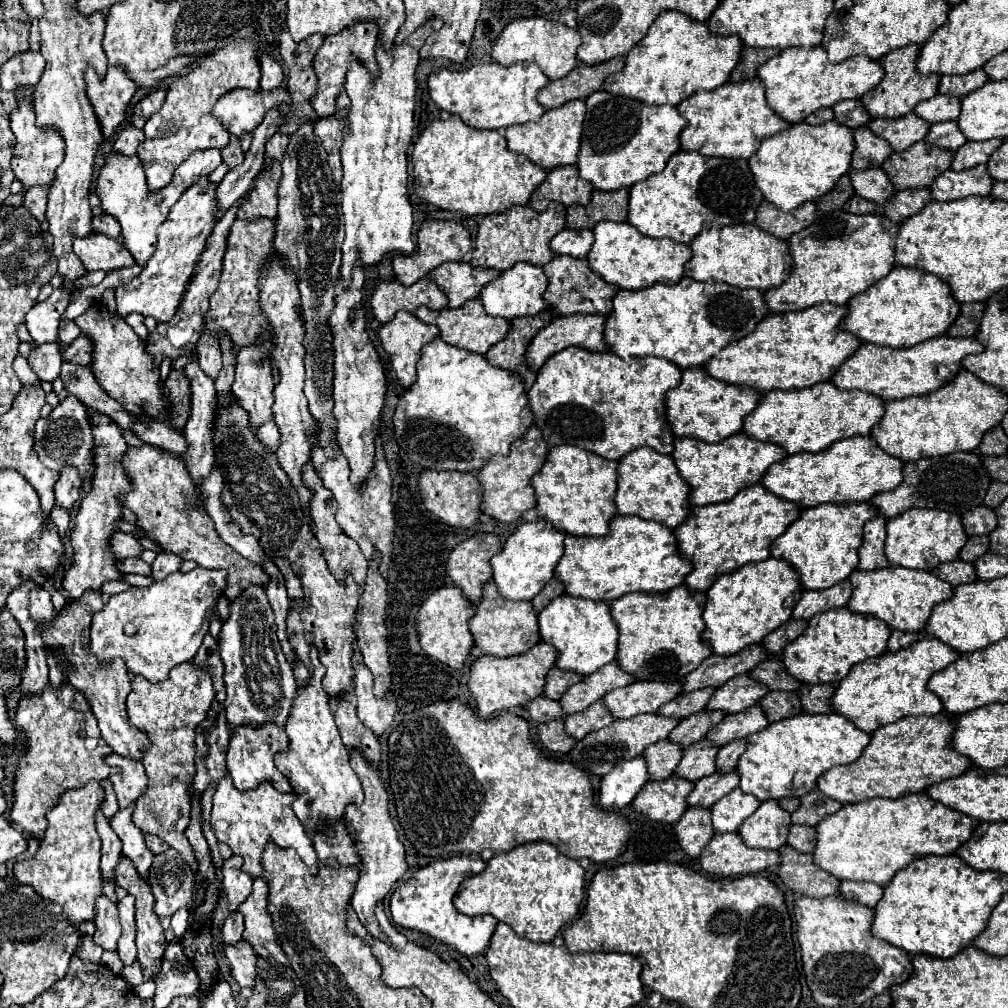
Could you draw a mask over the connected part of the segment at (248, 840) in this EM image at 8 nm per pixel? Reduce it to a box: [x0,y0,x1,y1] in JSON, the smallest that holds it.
[210,774,318,878]

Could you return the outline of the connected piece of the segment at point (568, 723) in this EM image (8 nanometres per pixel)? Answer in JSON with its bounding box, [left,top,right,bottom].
[564,702,614,740]

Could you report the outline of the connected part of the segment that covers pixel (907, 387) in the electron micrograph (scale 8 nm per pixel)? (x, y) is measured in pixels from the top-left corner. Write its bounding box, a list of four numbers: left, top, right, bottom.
[832,336,984,402]

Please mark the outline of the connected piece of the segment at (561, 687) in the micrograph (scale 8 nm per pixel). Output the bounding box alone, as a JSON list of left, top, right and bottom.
[544,666,582,700]

